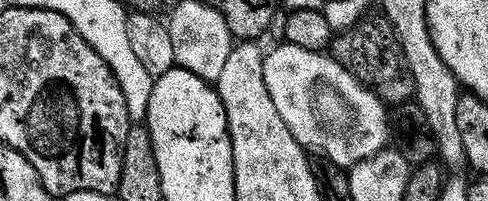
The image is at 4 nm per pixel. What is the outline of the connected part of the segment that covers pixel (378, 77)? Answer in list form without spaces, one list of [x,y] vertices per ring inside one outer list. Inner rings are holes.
[[[357,23],[348,29],[341,29],[333,36],[330,46],[330,56],[342,66],[350,75],[367,85],[385,106],[400,105],[403,101],[411,102],[415,98],[414,75],[410,75],[410,67],[406,63],[404,53],[391,28],[384,27],[381,31],[376,25]],[[380,33],[380,41],[376,36]]]

